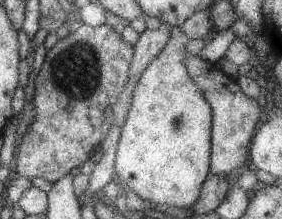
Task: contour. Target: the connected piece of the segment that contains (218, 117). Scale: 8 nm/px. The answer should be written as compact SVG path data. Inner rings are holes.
M187 55L184 65L190 79L199 87L212 110L209 173L213 176L228 175L232 169L245 164L249 143L256 129L256 122L260 119L259 113L263 110L255 99L242 93L236 79L226 75L214 64L204 63L198 56Z

